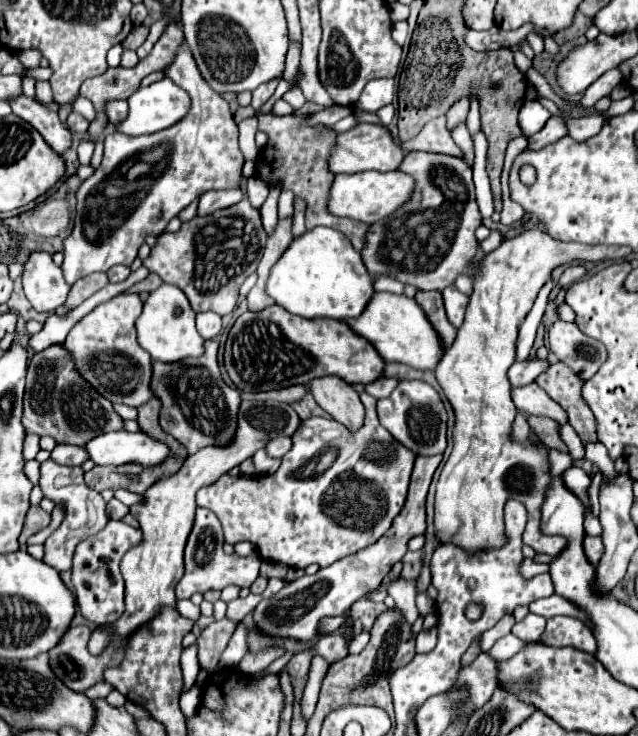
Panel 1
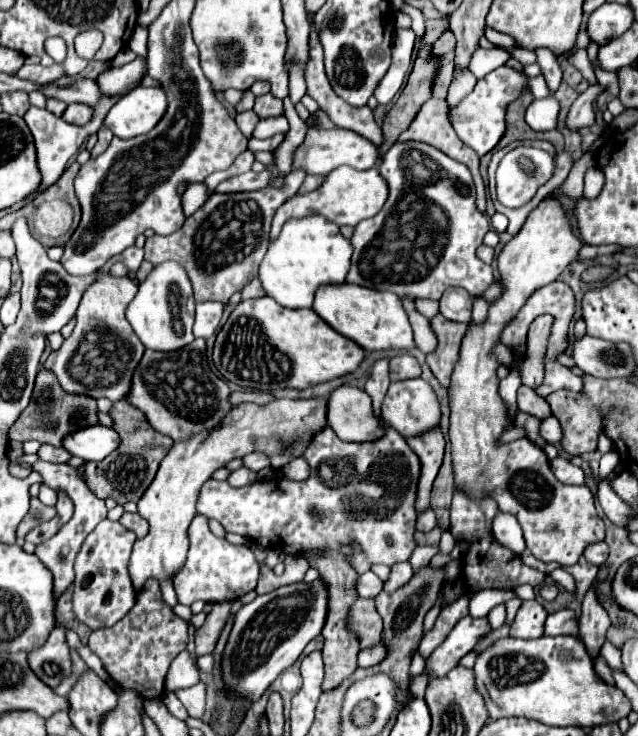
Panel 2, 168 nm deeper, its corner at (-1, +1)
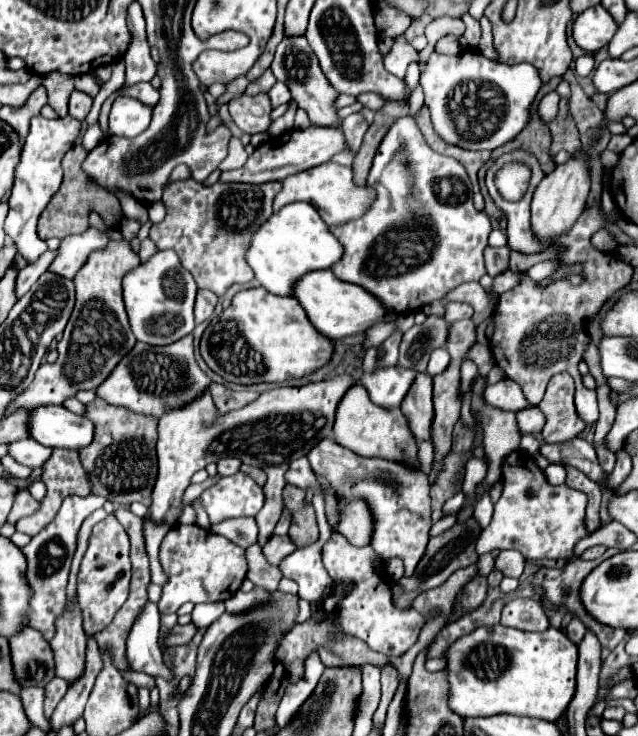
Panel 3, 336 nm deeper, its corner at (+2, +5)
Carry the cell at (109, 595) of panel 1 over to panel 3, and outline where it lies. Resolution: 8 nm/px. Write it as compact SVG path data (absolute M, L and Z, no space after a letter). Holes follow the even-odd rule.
M112 514L94 526L78 572L78 604L82 610L84 632L90 636L104 630L112 622L116 610L120 610L120 606L128 598L128 586L132 576L128 550L130 550L128 534Z

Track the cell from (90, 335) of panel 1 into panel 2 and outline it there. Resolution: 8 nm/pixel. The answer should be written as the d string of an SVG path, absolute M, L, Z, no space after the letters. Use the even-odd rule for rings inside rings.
M103 272L83 292L81 304L75 314L75 328L69 338L63 340L57 352L51 352L43 368L57 376L59 386L67 394L85 394L91 398L109 398L111 402L123 400L131 384L131 374L143 356L143 344L125 318L125 308L135 296L137 284L133 278L111 276Z

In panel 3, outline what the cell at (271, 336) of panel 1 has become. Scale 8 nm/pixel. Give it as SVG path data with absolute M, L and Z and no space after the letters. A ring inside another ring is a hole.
M264 288L240 290L232 304L206 328L200 354L218 376L236 384L284 382L304 378L326 366L334 356L334 342L316 332L296 298L274 296Z

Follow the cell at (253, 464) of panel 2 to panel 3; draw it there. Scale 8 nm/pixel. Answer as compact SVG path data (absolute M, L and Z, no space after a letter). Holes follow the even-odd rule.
M222 458L222 460L218 460L218 472L222 474L222 476L232 476L232 474L236 474L238 470L240 470L240 466L242 466L242 462L238 460L238 458Z

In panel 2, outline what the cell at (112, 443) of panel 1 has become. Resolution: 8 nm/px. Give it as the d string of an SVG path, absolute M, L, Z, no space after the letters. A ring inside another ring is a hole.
M101 424L75 430L63 438L63 448L71 456L79 456L85 462L103 460L107 454L111 454L111 450L115 450L115 446L119 446L119 434Z

